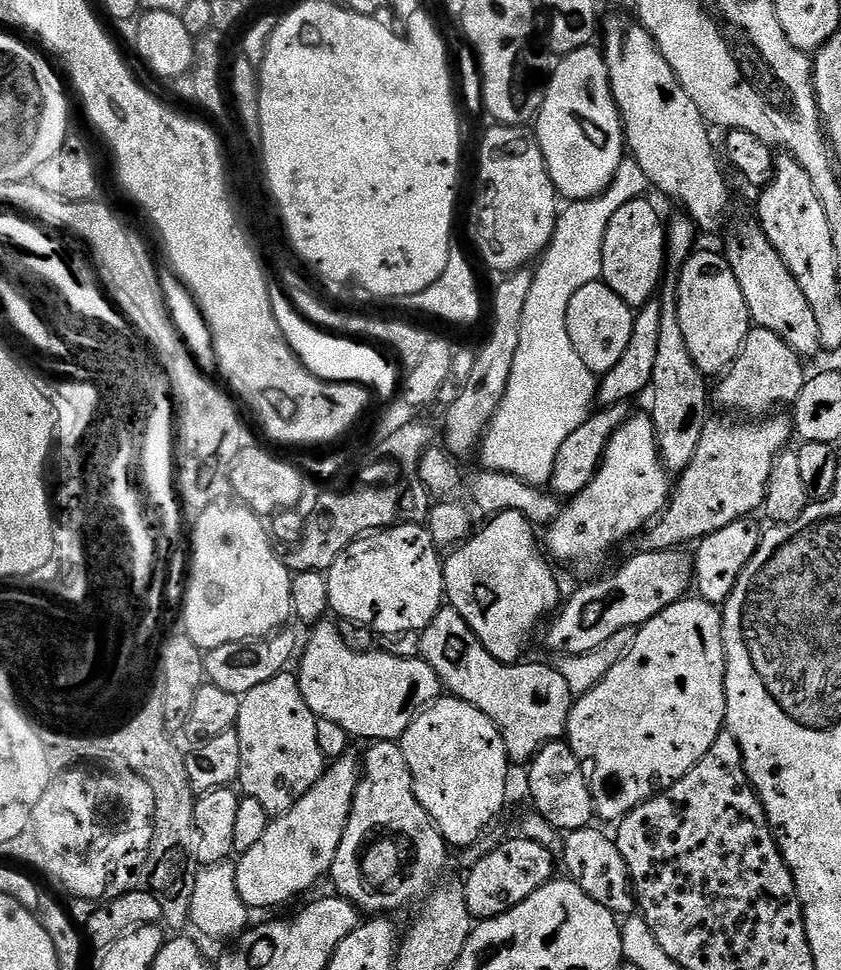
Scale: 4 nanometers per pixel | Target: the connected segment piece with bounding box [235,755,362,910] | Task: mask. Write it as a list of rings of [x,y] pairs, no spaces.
[[[351,755],[340,757],[339,760],[329,763],[324,770],[324,777],[311,790],[295,801],[296,804],[285,816],[269,819],[266,834],[258,838],[250,850],[246,850],[235,861],[236,881],[238,894],[242,894],[242,902],[250,910],[256,908],[272,908],[275,904],[284,904],[303,892],[308,892],[320,879],[327,877],[332,871],[332,863],[338,846],[342,842],[342,834],[348,825],[352,803],[356,801],[356,790],[362,779],[358,771],[358,764],[352,761]]]

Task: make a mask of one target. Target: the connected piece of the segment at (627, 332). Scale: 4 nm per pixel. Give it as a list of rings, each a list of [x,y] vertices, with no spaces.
[[[597,282],[582,286],[582,290],[570,298],[570,310],[566,310],[566,330],[570,334],[570,342],[574,342],[574,350],[578,350],[578,358],[582,358],[592,372],[603,374],[614,370],[614,366],[618,366],[618,358],[626,354],[626,346],[630,346],[632,337],[633,319],[634,309],[622,302],[610,286]]]

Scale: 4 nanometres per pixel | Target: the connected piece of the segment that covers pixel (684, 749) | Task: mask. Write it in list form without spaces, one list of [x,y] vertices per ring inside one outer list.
[[[685,598],[666,606],[662,614],[650,618],[650,622],[641,624],[634,646],[603,678],[596,683],[584,696],[579,697],[572,705],[572,713],[568,719],[568,731],[566,733],[567,747],[573,756],[587,769],[588,789],[592,792],[592,806],[597,817],[604,820],[619,822],[639,804],[645,804],[654,796],[665,792],[671,784],[677,784],[679,780],[714,746],[720,732],[725,731],[726,725],[726,650],[724,649],[724,614],[717,605],[699,598]]]

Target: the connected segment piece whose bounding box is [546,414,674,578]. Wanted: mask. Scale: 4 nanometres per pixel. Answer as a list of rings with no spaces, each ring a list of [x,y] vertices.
[[[629,415],[624,425],[612,435],[610,442],[604,447],[604,457],[600,460],[600,468],[592,481],[577,496],[571,497],[561,507],[555,520],[547,529],[549,532],[546,548],[551,559],[569,564],[578,575],[584,576],[580,578],[595,577],[599,573],[596,571],[607,562],[608,555],[623,540],[631,541],[667,509],[673,492],[674,480],[668,469],[665,468],[664,461],[660,459],[660,448],[656,444],[656,431],[652,425],[651,415]]]

